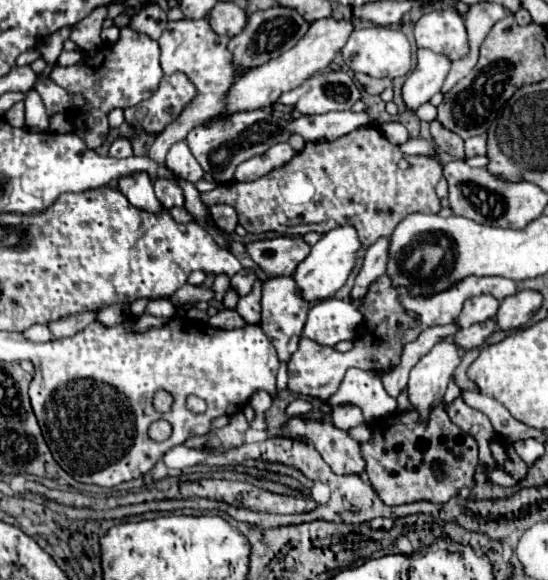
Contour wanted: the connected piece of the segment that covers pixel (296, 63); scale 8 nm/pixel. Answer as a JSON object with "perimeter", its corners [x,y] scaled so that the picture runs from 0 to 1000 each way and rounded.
{"perimeter":[[[584,33],[566,43],[562,57],[522,91],[515,91],[504,102],[493,102],[489,109],[464,116],[431,140],[431,147],[416,160],[416,188],[409,198],[423,198],[431,191],[460,191],[460,188],[485,188],[493,184],[518,157],[533,157],[555,143],[555,136],[566,136],[569,129],[595,122],[599,112],[609,105],[609,98],[624,88],[628,74],[646,53],[646,40],[639,33]]]}

